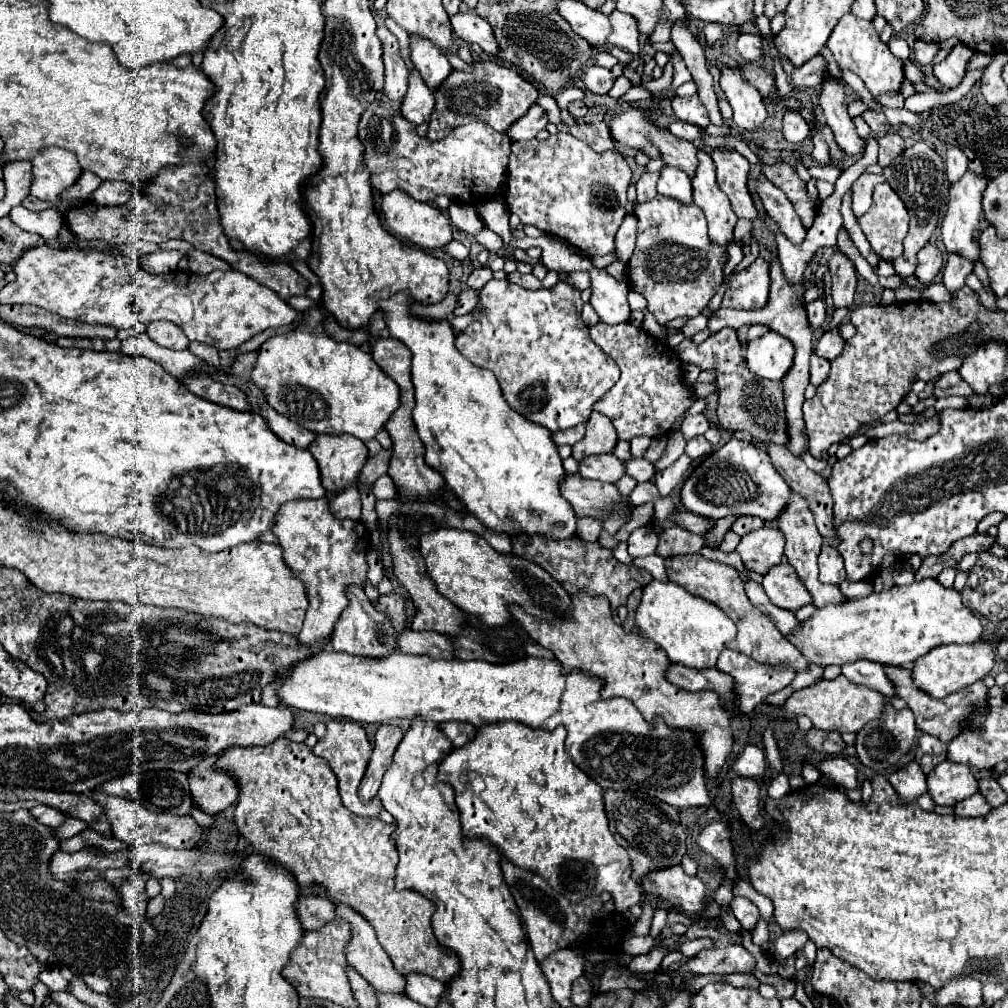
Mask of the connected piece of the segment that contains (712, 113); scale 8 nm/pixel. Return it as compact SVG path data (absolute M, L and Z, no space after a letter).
M677 22L673 26L671 40L677 46L679 54L683 56L683 60L685 60L685 64L687 64L691 76L693 76L693 82L697 84L697 96L699 96L701 104L707 108L707 114L709 114L711 124L723 126L725 122L723 122L721 110L717 106L719 100L717 100L717 94L715 94L713 76L709 74L709 68L707 68L703 46L691 36L691 32L681 22Z

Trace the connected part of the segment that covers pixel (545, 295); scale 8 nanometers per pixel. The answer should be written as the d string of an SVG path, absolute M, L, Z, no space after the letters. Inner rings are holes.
M491 280L479 290L479 296L481 302L477 308L485 308L485 314L457 336L457 350L471 364L491 370L497 376L509 406L527 420L545 426L551 432L587 422L593 404L619 380L619 368L613 358L603 354L603 350L591 342L589 328L581 320L581 290L563 280L553 288L539 290L525 290L509 280Z

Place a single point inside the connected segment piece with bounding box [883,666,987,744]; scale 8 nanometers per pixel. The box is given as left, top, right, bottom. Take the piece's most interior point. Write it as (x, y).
(940, 717)

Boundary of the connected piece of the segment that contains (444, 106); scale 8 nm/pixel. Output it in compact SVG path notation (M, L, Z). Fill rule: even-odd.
M475 62L475 72L465 74L459 70L453 70L451 76L435 90L435 112L429 122L429 140L441 140L445 138L453 128L449 126L461 126L465 122L471 122L473 118L479 118L487 124L491 124L497 132L507 132L507 126L515 122L515 118L521 118L527 114L527 110L535 104L539 92L533 84L529 84L521 74L515 70L497 64L497 62Z

